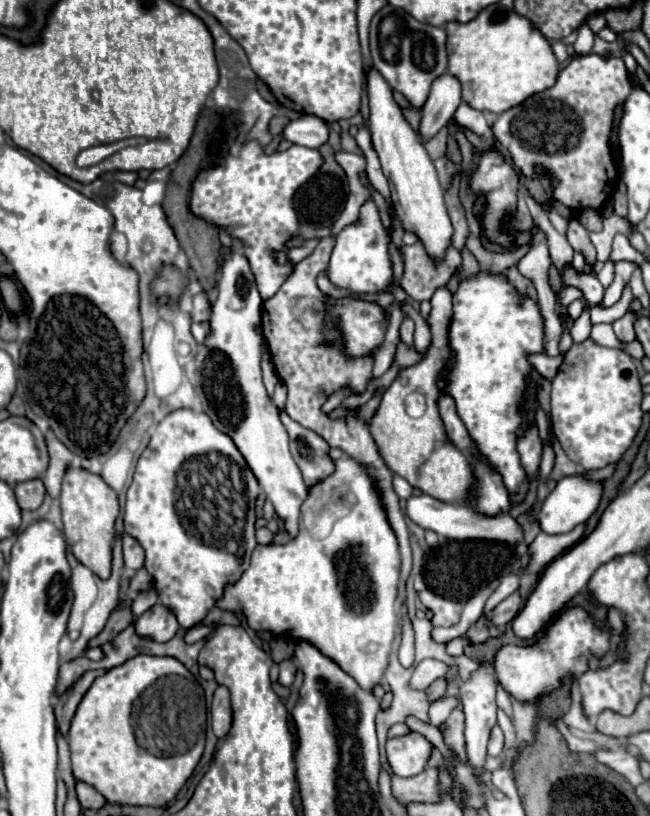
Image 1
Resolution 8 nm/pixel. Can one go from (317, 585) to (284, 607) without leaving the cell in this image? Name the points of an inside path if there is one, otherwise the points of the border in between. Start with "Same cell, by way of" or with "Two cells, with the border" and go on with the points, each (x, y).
Same cell, by way of (298, 596)

